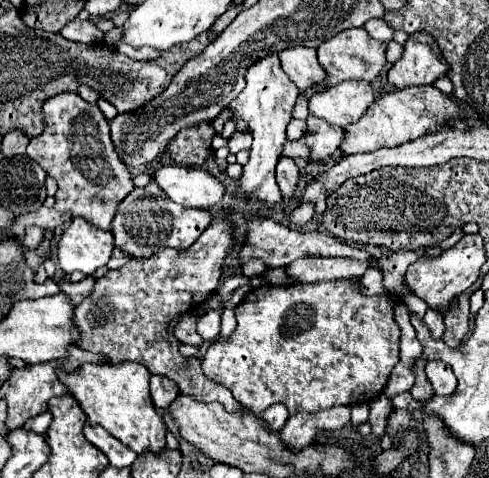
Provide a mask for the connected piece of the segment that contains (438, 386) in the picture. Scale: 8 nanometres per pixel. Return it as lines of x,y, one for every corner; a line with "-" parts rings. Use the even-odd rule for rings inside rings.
429,361
425,365
425,373
427,373
427,379
433,385
435,395
447,397
447,395
451,395
457,389
457,377
455,377
455,373
451,371
451,367
447,363

